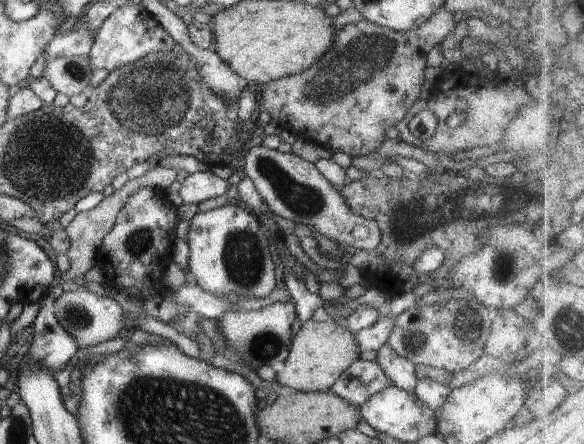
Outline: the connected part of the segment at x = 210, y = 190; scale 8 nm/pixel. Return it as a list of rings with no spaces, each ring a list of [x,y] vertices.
[[[212,170],[197,171],[183,180],[179,194],[184,202],[198,205],[205,200],[211,200],[211,198],[225,194],[229,187],[229,182],[215,175]]]

